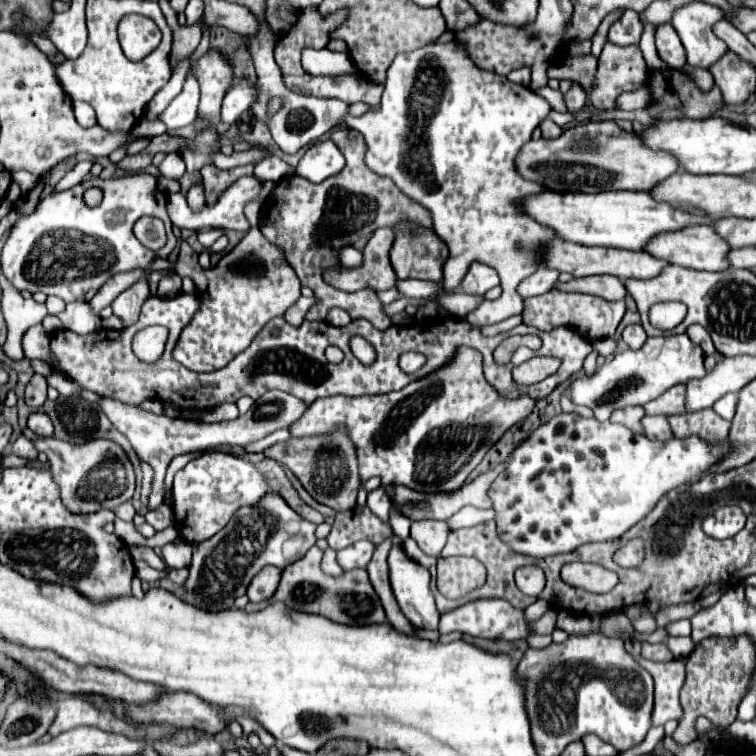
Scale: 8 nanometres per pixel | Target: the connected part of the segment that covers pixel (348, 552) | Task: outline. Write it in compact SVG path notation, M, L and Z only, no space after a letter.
M371 541L353 543L353 545L339 551L339 565L345 571L357 569L357 567L367 567L367 563L369 563L369 559L373 555L373 549L375 549L375 545Z

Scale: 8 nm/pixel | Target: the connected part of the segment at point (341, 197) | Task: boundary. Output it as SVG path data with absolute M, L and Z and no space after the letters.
M345 127L333 131L331 140L347 159L345 169L319 185L313 185L299 175L281 179L275 185L273 193L267 197L259 229L271 243L285 249L285 259L295 269L301 283L311 287L315 297L319 299L319 303L307 311L305 321L325 321L329 309L341 307L351 315L351 319L367 319L377 329L387 329L391 325L391 319L385 315L383 305L373 289L347 293L327 283L323 279L323 273L327 269L341 267L341 249L353 245L365 233L373 233L383 225L393 227L401 219L431 227L433 219L429 217L429 211L425 211L425 207L405 197L405 193L401 193L389 177L381 177L365 165L367 145L361 133Z

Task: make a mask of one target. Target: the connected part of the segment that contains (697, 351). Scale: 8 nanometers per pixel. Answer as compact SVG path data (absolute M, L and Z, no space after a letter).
M686 333L667 335L667 337L649 337L641 349L623 349L613 355L603 367L597 367L593 375L583 375L575 379L569 387L571 401L575 405L585 405L593 409L595 419L607 421L613 411L625 409L629 405L645 405L671 389L677 383L689 379L701 379L705 353L693 343Z

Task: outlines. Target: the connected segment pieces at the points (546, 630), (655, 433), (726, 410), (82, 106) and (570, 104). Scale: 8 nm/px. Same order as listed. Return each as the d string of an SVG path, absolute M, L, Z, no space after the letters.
M550 609L541 617L541 619L531 622L531 629L533 629L534 634L538 635L550 635L555 629L557 621L557 614Z
M645 415L643 417L643 429L645 429L645 435L647 437L653 437L653 439L661 439L661 441L669 441L669 437L673 437L671 429L669 429L669 421L667 417L659 415L659 417L649 417Z
M727 393L725 397L721 397L715 405L713 405L713 411L717 415L721 415L723 419L731 421L733 419L733 413L737 409L737 393Z
M75 101L73 103L73 111L75 111L75 119L81 127L93 127L95 121L95 111L89 107L89 103L83 101Z
M575 83L571 87L571 91L565 93L565 105L567 105L567 111L573 113L573 115L587 105L587 93L581 89L581 85Z

